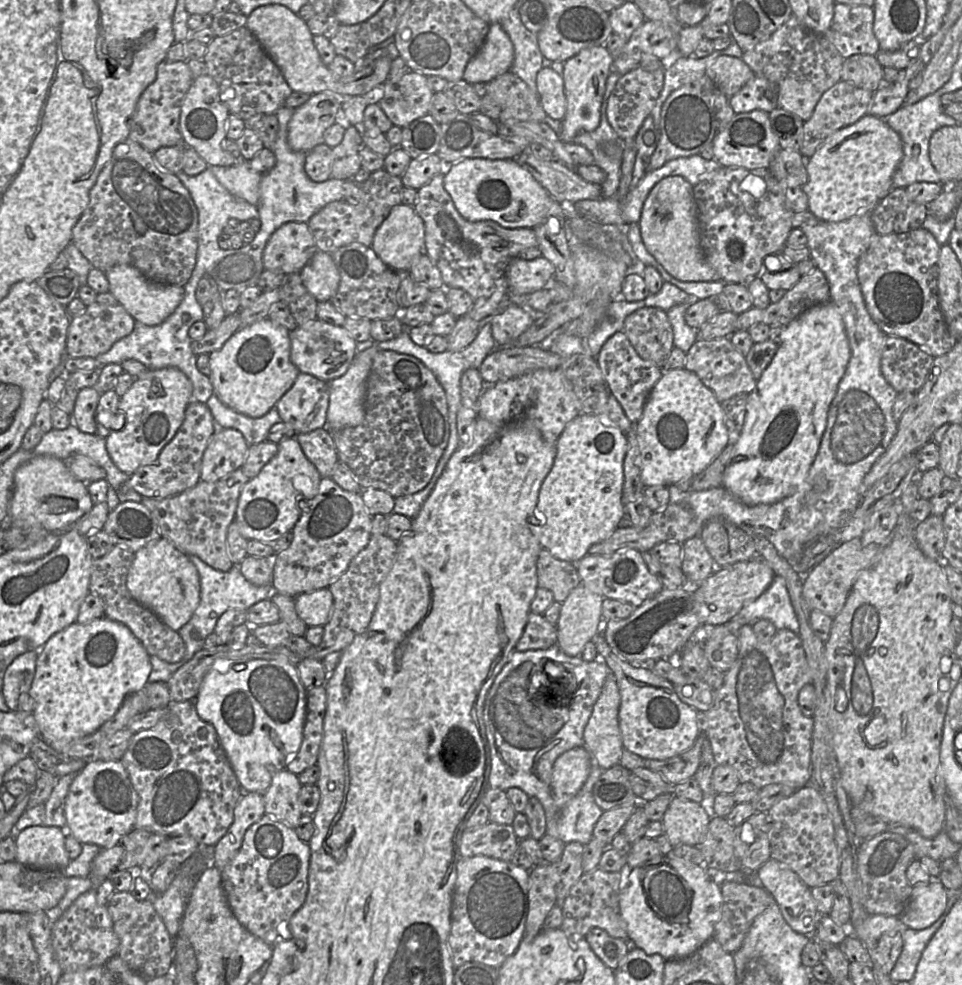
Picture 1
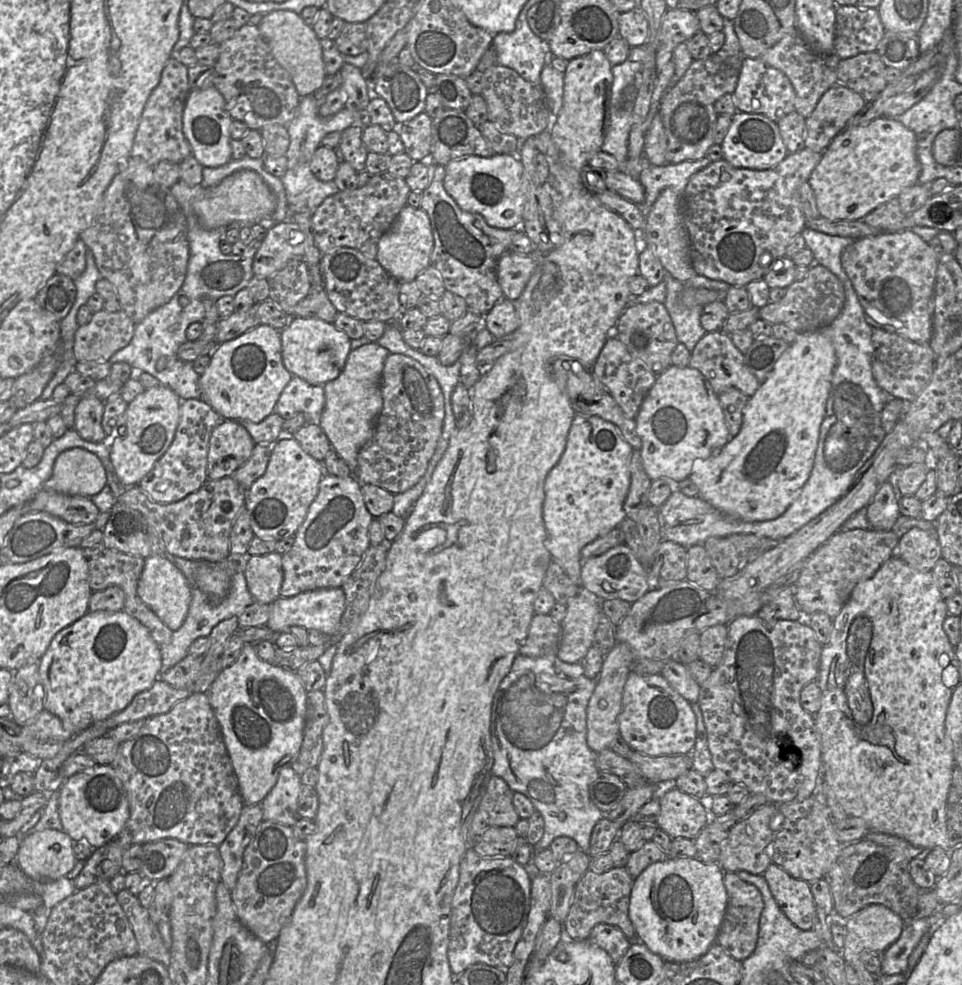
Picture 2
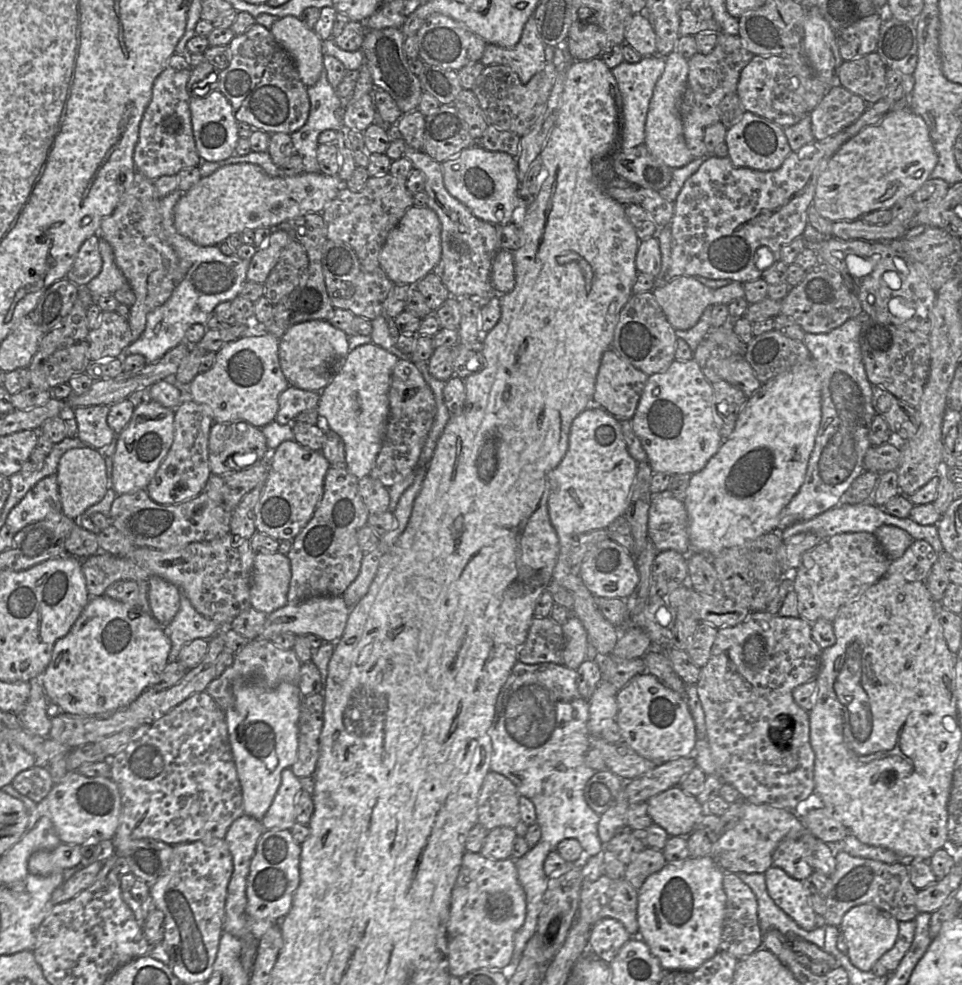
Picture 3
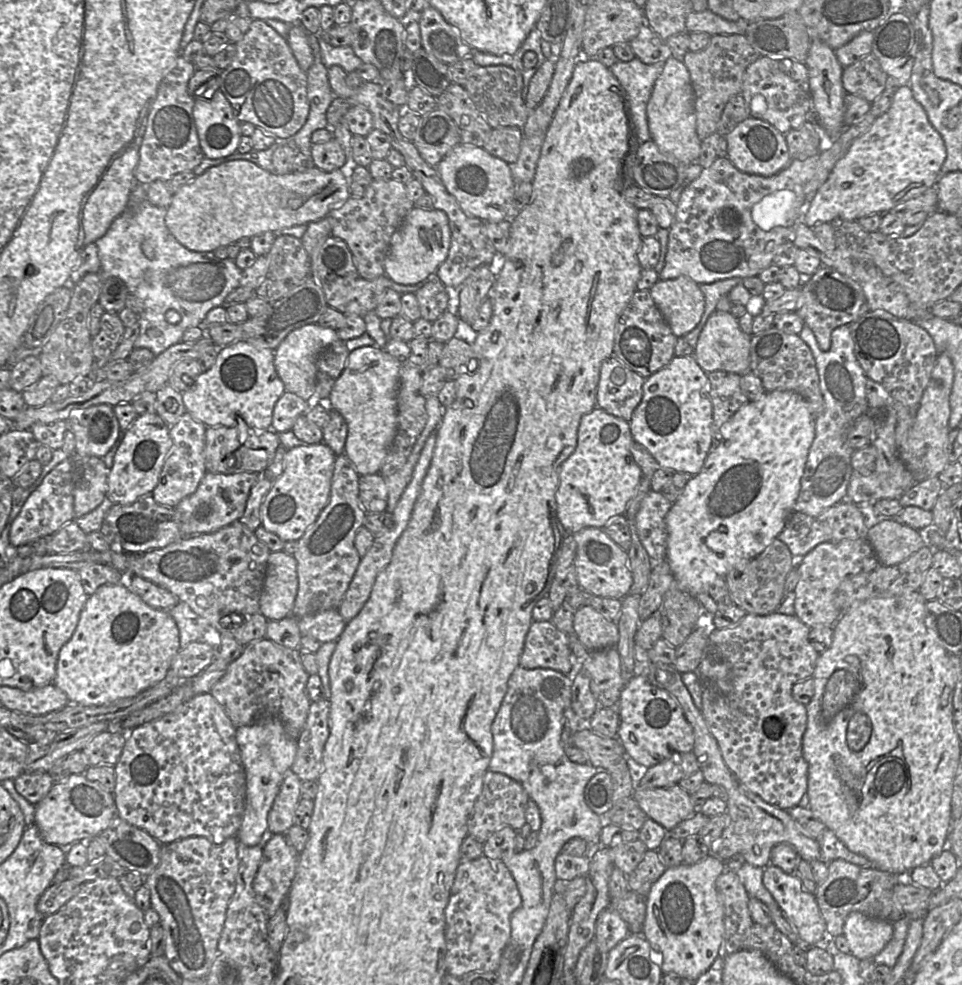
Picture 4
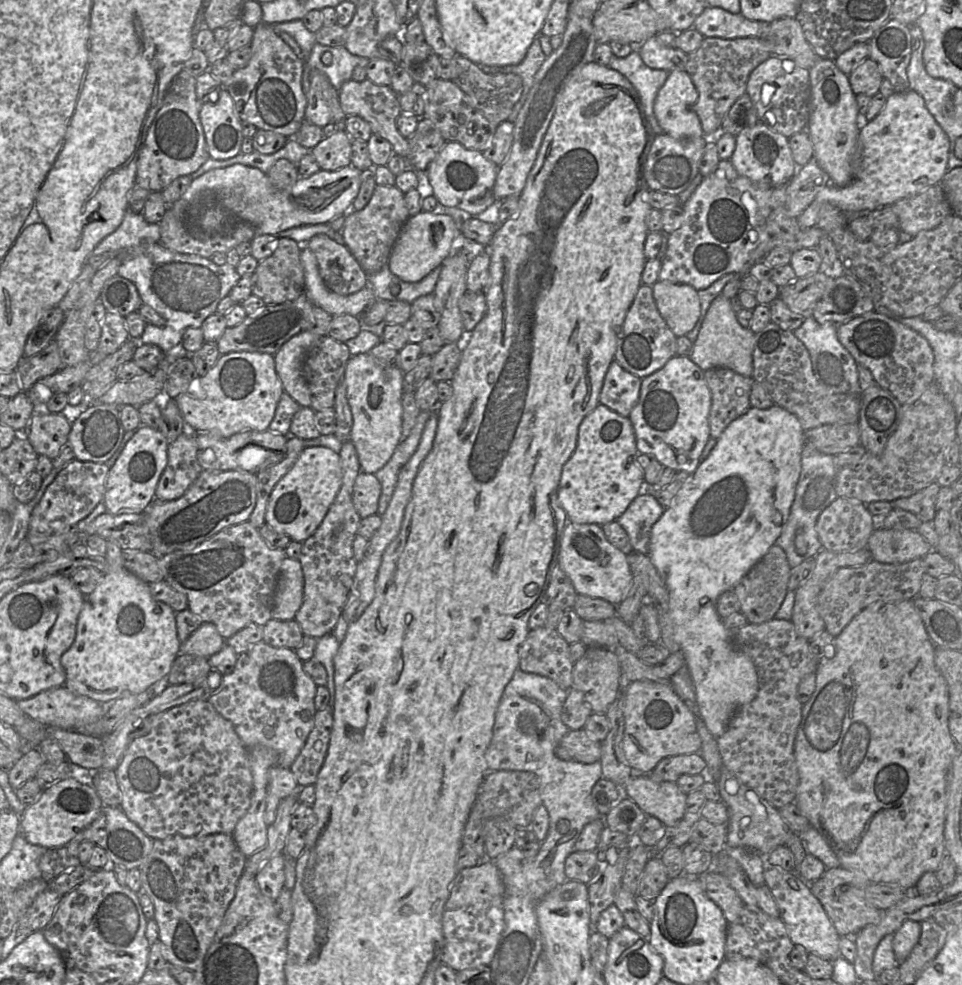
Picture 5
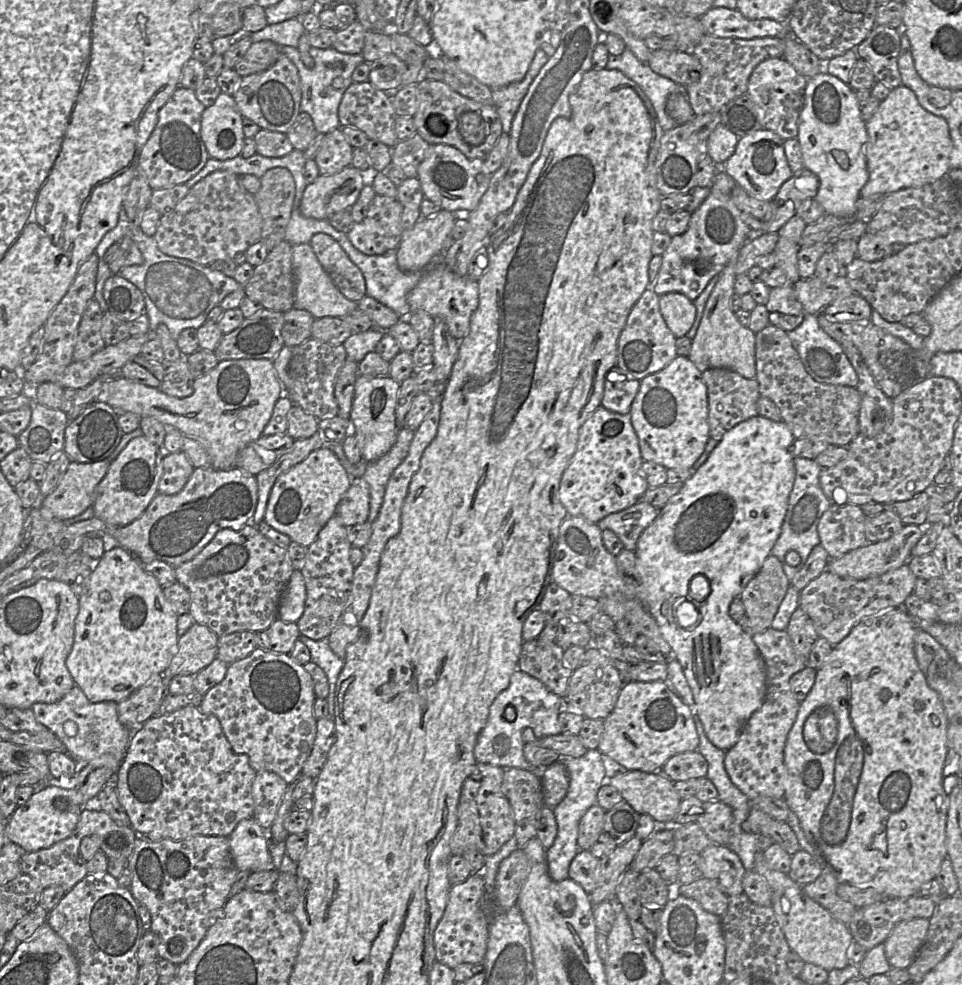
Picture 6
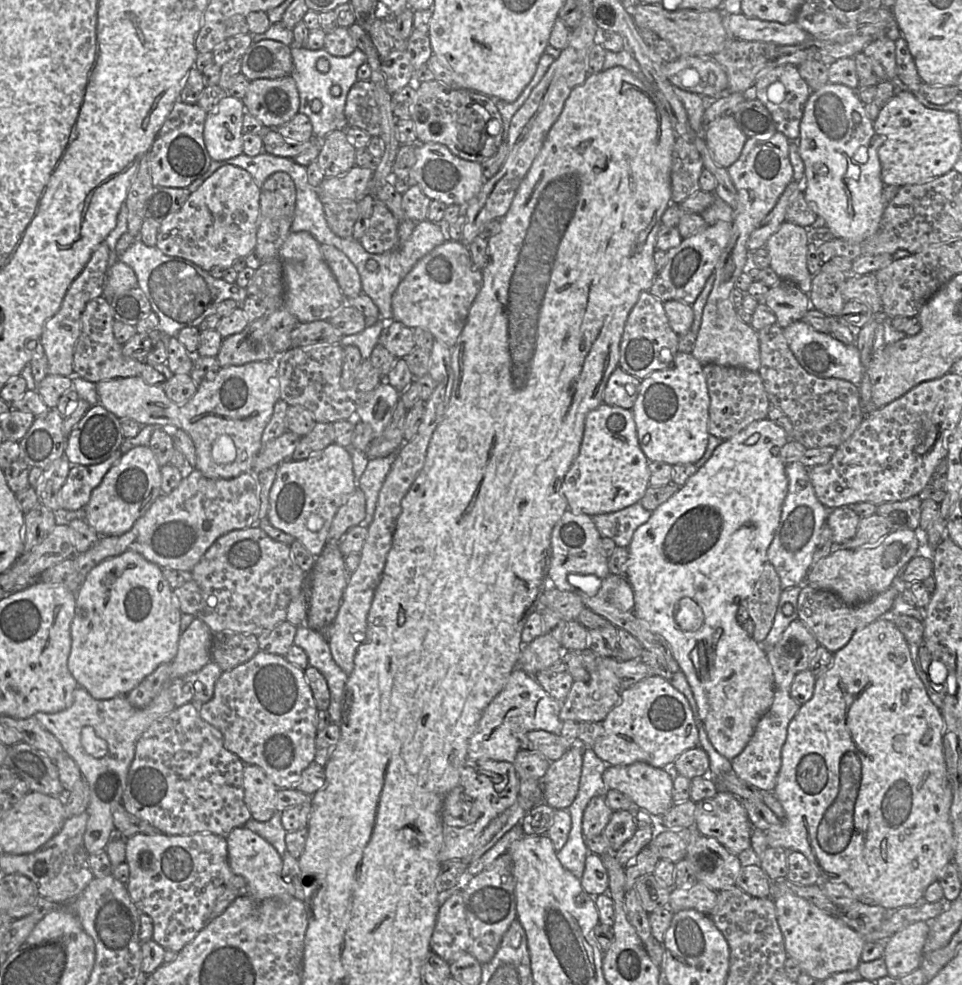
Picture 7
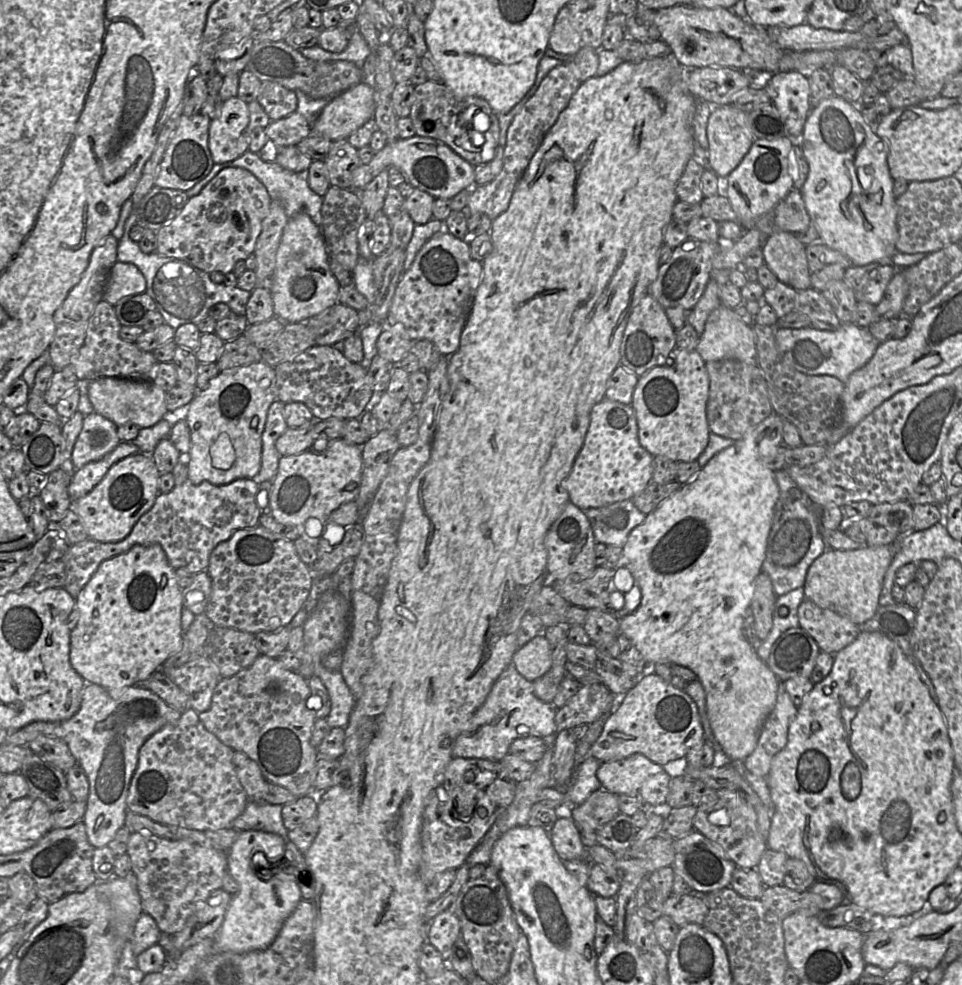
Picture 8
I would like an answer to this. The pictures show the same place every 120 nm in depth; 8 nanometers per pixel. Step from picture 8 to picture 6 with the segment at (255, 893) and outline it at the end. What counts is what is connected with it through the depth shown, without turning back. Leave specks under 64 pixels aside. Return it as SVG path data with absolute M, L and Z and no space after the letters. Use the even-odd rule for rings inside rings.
M254 817L241 820L229 836L230 850L238 870L274 870L268 832Z

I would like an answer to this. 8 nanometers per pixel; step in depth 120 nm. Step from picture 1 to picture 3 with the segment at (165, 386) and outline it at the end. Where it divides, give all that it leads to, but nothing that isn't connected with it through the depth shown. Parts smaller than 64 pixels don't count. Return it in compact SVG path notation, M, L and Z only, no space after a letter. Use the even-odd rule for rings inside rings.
M153 400L135 407L129 423L118 435L113 455L111 488L117 495L146 490L173 443L174 418L175 409Z

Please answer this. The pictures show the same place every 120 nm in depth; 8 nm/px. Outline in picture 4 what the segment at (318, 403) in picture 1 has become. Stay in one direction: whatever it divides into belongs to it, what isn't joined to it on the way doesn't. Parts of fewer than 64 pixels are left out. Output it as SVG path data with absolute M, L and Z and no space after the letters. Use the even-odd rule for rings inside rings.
M285 391L274 406L271 429L276 433L292 430L296 419L305 414L309 408L308 401Z

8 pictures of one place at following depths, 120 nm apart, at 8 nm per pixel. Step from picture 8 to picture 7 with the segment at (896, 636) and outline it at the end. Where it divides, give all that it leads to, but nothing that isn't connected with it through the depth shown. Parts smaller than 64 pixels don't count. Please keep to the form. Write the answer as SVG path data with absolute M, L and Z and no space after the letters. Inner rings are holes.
M886 613L882 617L889 618L903 634L909 649L914 664L915 670L925 685L926 691L931 690L932 685L929 677L922 668L919 658L919 649L924 645L924 626L919 620L907 615L897 615L893 613ZM929 681L929 682L928 682ZM930 683L930 684L929 684Z

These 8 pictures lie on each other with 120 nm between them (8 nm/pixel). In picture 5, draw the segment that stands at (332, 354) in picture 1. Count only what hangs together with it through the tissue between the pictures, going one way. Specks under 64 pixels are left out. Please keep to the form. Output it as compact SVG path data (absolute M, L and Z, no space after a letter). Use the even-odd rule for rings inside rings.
M309 331L294 335L275 353L275 369L284 391L301 407L310 407L310 391L303 375L303 361L320 337Z

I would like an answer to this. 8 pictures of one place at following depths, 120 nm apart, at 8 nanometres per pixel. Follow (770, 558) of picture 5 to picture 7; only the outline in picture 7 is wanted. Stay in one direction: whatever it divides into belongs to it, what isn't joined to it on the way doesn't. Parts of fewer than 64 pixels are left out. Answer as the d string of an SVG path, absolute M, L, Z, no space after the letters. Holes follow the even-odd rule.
M766 561L761 576L746 599L749 618L754 622L753 639L763 643L773 625L782 593L780 578L774 566Z

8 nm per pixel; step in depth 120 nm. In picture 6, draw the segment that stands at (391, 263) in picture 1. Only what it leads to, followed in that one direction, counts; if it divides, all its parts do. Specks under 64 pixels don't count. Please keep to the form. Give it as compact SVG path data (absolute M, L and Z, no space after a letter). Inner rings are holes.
M440 210L435 216L421 217L411 229L404 230L397 247L400 270L418 271L441 254L455 221L452 211Z

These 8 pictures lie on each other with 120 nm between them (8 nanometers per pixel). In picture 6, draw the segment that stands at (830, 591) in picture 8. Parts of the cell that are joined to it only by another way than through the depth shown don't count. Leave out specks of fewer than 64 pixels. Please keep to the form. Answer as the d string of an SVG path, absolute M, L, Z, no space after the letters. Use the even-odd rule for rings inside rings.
M904 525L895 535L887 540L866 543L853 551L844 554L837 559L830 559L827 569L842 578L864 580L882 575L889 570L896 569L908 563L912 548L919 542L924 535L924 527L918 525Z

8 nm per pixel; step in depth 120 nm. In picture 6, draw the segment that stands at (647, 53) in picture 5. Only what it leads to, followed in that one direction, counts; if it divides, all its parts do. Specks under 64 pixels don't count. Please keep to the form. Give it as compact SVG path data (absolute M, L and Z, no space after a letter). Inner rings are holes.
M657 49L651 51L647 64L657 74L671 79L683 87L693 83L688 75L689 71L696 70L700 73L701 70L699 60L691 52Z

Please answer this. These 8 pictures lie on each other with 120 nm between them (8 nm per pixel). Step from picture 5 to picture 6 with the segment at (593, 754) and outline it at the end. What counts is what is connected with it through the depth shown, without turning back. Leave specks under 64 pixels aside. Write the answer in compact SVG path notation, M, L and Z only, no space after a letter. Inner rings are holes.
M527 728L523 732L523 739L525 744L551 749L562 757L579 758L588 751L583 745L579 734L560 733L558 735L536 738L532 729Z

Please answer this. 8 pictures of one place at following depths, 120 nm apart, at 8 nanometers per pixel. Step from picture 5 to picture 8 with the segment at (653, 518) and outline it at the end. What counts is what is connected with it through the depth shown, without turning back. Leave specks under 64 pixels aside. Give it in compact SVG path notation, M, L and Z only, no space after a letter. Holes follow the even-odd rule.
M631 500L585 509L583 512L591 524L597 543L621 548L632 529L643 523L647 516Z

